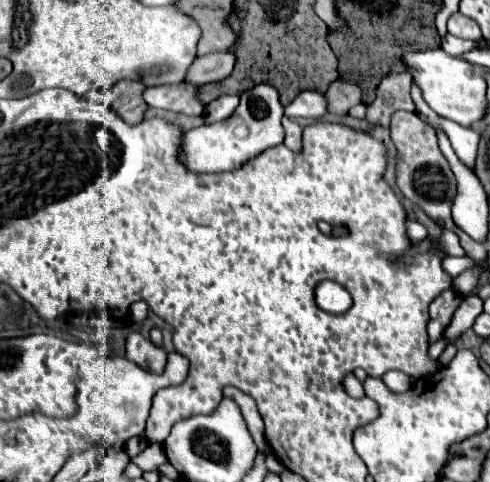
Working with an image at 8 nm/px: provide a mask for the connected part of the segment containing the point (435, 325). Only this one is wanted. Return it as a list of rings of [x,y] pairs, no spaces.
[[[447,289],[431,303],[431,307],[429,307],[429,315],[431,315],[429,337],[431,337],[431,341],[437,341],[443,335],[445,327],[451,323],[453,313],[461,305],[461,301],[463,301],[463,297],[457,291]]]

